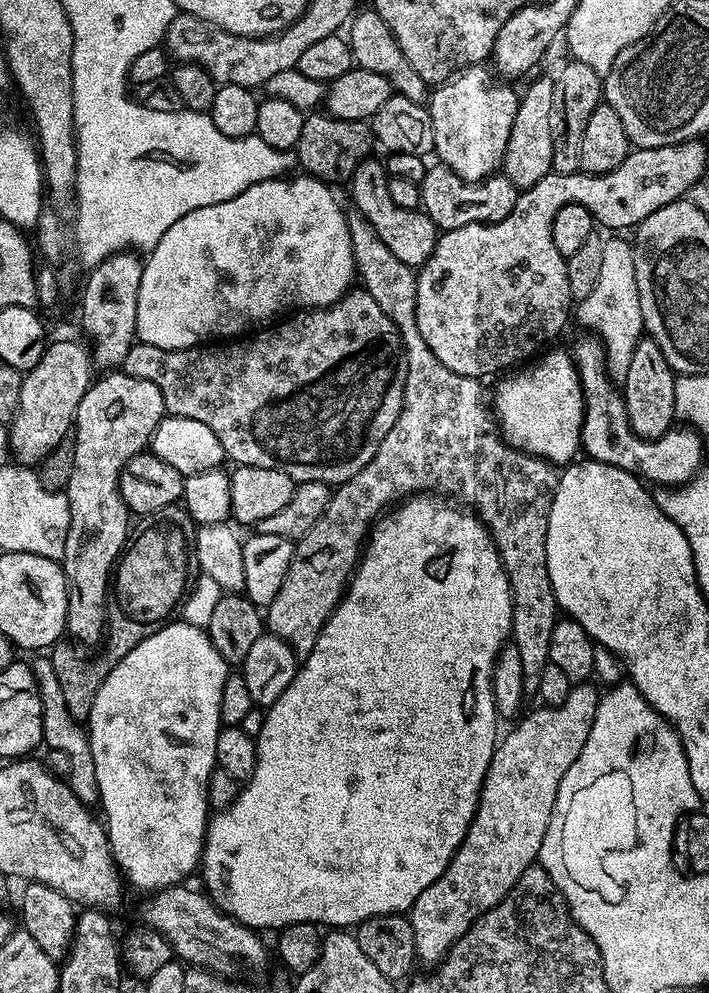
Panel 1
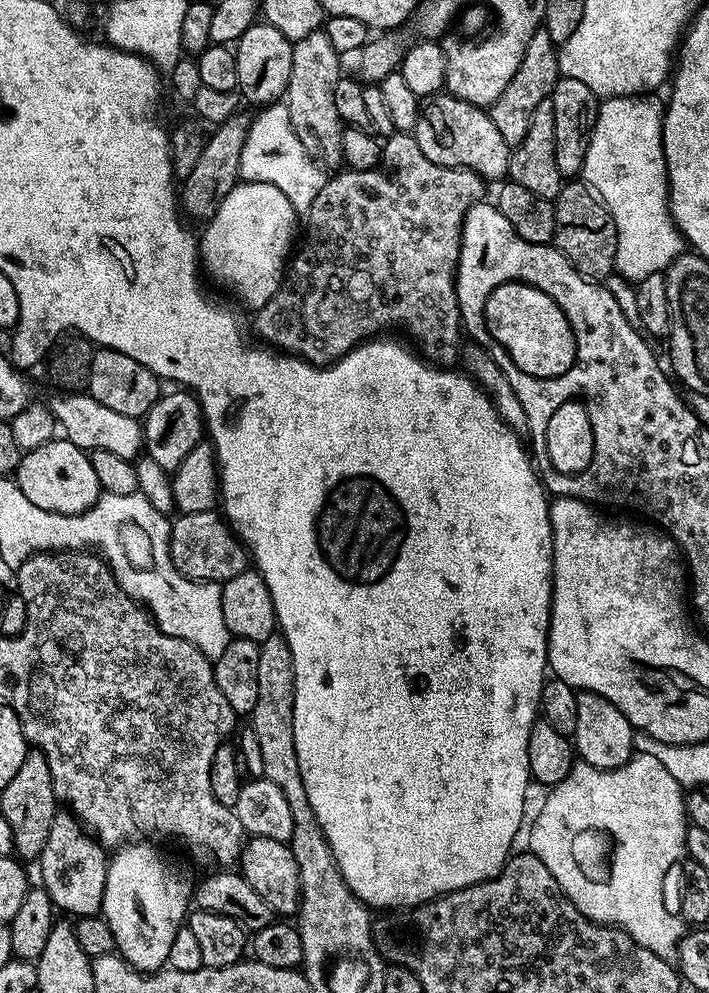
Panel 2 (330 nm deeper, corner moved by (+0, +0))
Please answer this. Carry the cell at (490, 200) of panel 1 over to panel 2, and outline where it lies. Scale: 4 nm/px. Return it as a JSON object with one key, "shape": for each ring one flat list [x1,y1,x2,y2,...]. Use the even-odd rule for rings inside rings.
{"shape":[[441,90,421,103,414,135,418,146,422,146,422,154,426,154,430,162,447,168,469,168,488,182,500,182,508,176,512,148,506,138,502,138,498,126,494,126,491,115,447,90]]}

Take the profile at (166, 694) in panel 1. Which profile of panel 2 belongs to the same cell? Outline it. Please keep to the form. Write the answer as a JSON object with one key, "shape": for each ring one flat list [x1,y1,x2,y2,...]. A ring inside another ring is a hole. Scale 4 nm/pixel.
{"shape":[[129,842,109,859,106,892,100,907,102,917,113,934,115,951,126,963,140,972,158,972,167,965,174,934,178,934,178,930,185,923,194,900,193,881,188,881,152,844,155,843]]}

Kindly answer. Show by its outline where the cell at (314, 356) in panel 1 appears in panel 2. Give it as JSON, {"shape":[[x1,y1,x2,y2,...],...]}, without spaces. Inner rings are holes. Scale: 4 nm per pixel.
{"shape":[[396,132,383,141,380,153,380,165,370,170,343,170,336,177,325,179,322,191,318,198,314,198,314,206,306,214,308,220,308,237,304,240,304,249,297,251,291,257,290,267,281,283,280,289,274,294,270,302,266,302,264,308,255,313,256,332,261,336,261,341,267,342,273,349,284,354,298,356,302,360,308,360,311,364,325,365,340,360,344,355,355,348,357,344,363,344,369,338,379,337,387,328,404,327,414,339,420,340,419,351,433,365,452,366,460,356,460,332,462,336,462,321,460,319,460,303,456,293,456,268,460,261,460,239,464,236,464,219,466,214,481,203,486,187,486,181,474,170,469,168,447,168,441,164,430,162,426,154,422,154,422,146,418,146,415,135,407,132]]}

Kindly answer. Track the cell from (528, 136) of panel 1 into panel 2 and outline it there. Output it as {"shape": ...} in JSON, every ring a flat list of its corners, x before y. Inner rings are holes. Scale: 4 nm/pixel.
{"shape":[[542,26,530,38,530,46,526,46,526,54,522,54,522,66,518,66,518,74,510,78,506,90,490,105,490,115,494,126,506,138,509,146,515,146,526,138,526,130,530,130,530,118,534,118,534,110,538,110,543,100,549,99,560,74,560,57,558,46,550,38,550,34]]}

